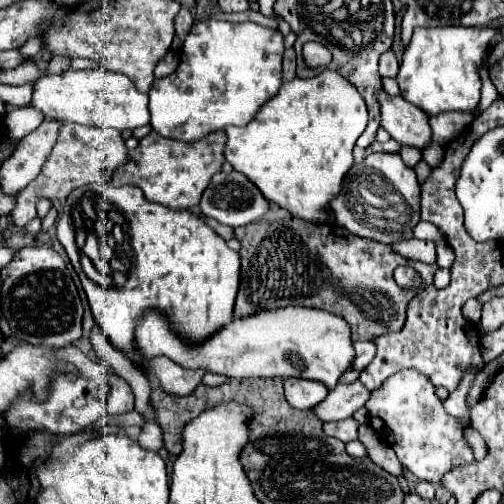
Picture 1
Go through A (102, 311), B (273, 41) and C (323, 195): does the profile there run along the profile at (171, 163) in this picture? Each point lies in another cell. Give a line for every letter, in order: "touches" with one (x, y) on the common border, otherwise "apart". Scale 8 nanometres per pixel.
A: touches (150, 200)
B: touches (183, 141)
C: touches (225, 145)

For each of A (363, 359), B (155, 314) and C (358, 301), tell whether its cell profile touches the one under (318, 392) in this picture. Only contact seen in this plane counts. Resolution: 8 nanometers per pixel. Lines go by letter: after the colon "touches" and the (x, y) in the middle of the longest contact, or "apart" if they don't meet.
A: apart
B: touches (310, 379)
C: apart

